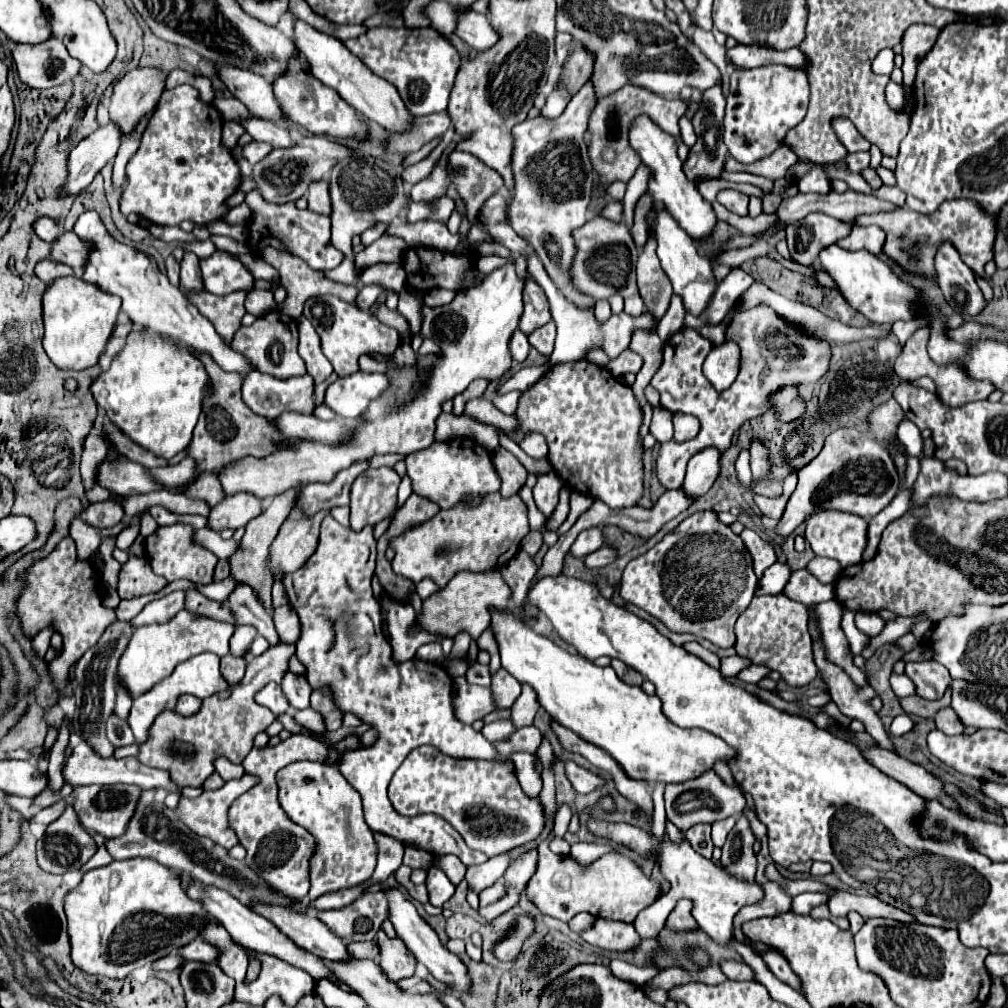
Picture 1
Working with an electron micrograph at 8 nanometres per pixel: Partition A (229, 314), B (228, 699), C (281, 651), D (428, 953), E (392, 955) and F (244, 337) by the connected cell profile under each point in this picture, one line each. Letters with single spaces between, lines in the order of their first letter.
A
B C
D
E
F

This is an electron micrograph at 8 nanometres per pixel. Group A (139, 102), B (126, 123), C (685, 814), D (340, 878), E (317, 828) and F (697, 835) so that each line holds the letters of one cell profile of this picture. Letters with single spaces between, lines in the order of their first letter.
A B
C
D E
F

